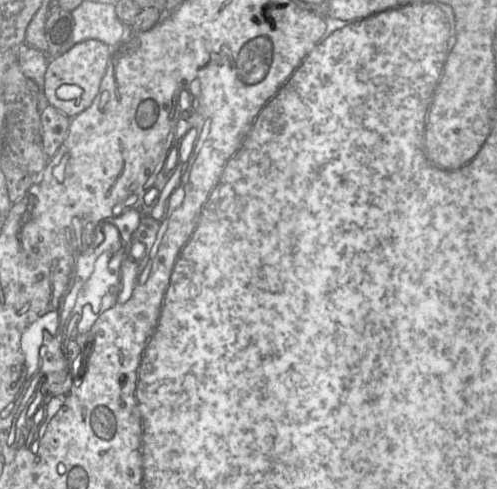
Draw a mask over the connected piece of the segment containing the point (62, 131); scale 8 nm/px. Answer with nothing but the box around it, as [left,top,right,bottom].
[40,105,71,158]

